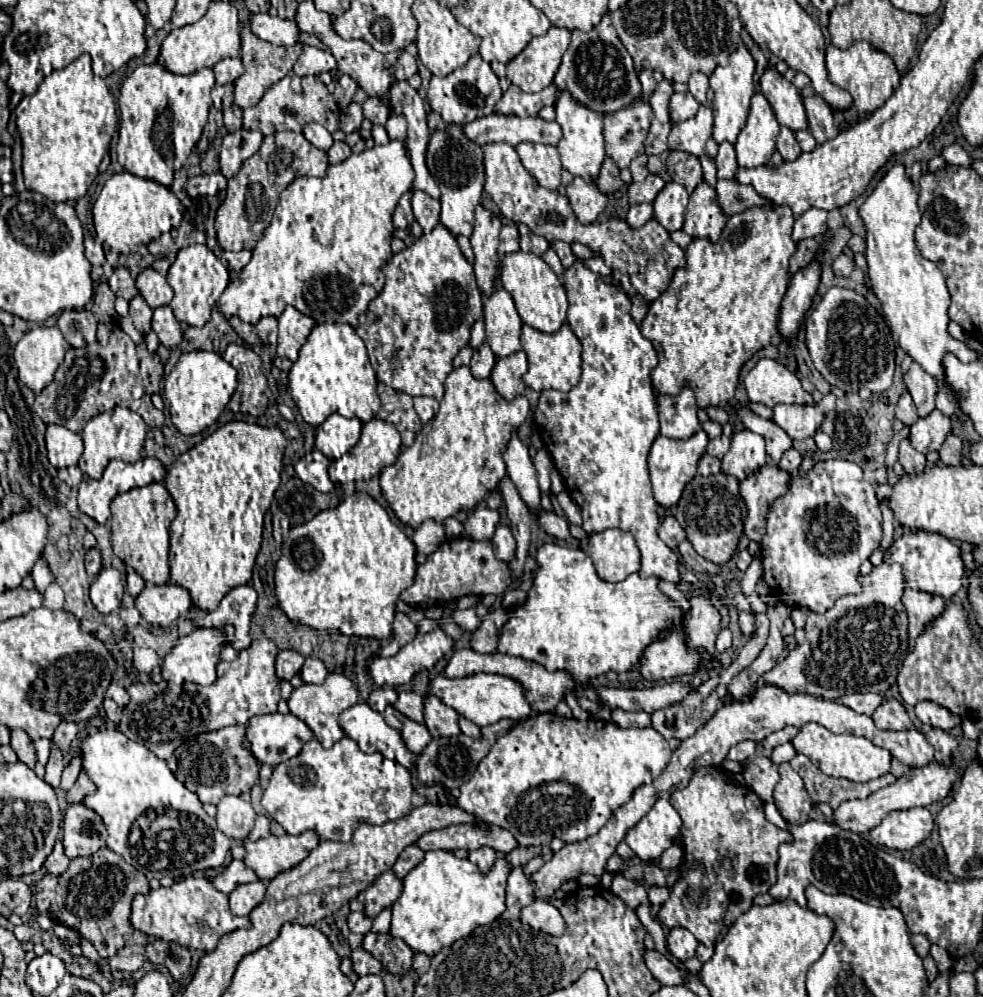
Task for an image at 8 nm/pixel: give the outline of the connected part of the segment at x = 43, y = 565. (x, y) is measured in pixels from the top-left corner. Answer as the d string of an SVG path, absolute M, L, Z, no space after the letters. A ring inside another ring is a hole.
M43 558L35 564L31 576L33 576L33 580L35 580L35 588L41 590L41 594L43 594L45 588L53 582L53 576L51 576L51 572L49 572L49 566L47 566L47 562L45 562Z

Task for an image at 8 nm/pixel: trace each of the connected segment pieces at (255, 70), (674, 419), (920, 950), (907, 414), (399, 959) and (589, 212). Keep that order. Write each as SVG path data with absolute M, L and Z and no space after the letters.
M243 26L243 30L241 30L241 60L245 66L245 74L235 82L235 104L239 108L255 106L275 82L279 82L287 72L291 72L291 68L297 62L301 52L303 52L301 44L293 44L289 48L273 46L261 38L257 38L255 34L251 34L249 26Z
M685 386L683 392L675 394L675 396L659 394L657 410L659 410L661 436L687 440L701 428L701 424L697 420L699 408L695 404L695 394L689 386Z
M913 934L911 936L911 944L913 944L913 948L915 948L915 952L921 956L921 958L925 958L927 954L929 954L929 940L923 936L923 934Z
M905 392L905 394L899 398L899 402L897 402L897 406L895 406L895 416L897 416L905 426L911 426L911 424L915 424L915 422L919 420L917 408L915 408L913 398L911 398L909 392Z
M369 932L363 936L363 950L369 950L373 958L381 958L381 964L387 972L401 976L409 970L413 970L413 950L399 938L393 938L391 934L375 934Z
M575 178L567 186L567 198L579 222L595 222L607 206L607 196L601 194L595 184L585 182L583 178Z

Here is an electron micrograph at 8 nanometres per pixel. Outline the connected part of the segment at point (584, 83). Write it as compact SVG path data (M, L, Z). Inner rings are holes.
M607 14L589 32L573 30L571 44L569 44L567 52L563 54L563 62L561 62L555 78L553 78L553 84L557 86L557 94L567 90L573 100L581 102L583 106L587 106L589 110L593 110L597 114L617 112L617 110L621 110L621 106L631 106L633 102L641 100L645 94L643 94L641 82L637 78L637 72L633 66L627 70L627 64L631 64L631 58L627 56L625 50L613 50L613 48L619 48L619 46L611 46L613 40L619 40L619 38L617 38L617 32L613 30L611 18ZM605 40L609 40L609 46L605 46ZM605 56L609 56L609 58L621 56L619 60L615 60L619 70L613 70L611 66L605 68ZM621 66L625 66L625 92L613 92L613 90L621 88Z

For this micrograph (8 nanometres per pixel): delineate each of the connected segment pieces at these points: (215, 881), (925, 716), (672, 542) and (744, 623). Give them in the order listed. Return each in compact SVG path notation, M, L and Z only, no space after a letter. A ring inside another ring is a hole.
M231 860L231 864L221 874L217 874L215 878L211 878L211 884L219 892L223 892L223 894L231 894L237 886L247 884L247 882L255 882L255 880L259 880L259 878L255 876L253 870L249 870L243 864L243 860Z
M919 702L915 706L915 714L925 726L935 726L935 728L943 728L943 730L951 730L957 724L961 724L961 716L949 712L947 708L939 706L935 702Z
M667 516L661 526L659 526L659 538L669 546L669 548L677 548L679 542L685 540L685 530L681 528L681 524L673 518L673 516Z
M739 612L739 626L745 636L751 636L755 630L755 618L751 612Z

